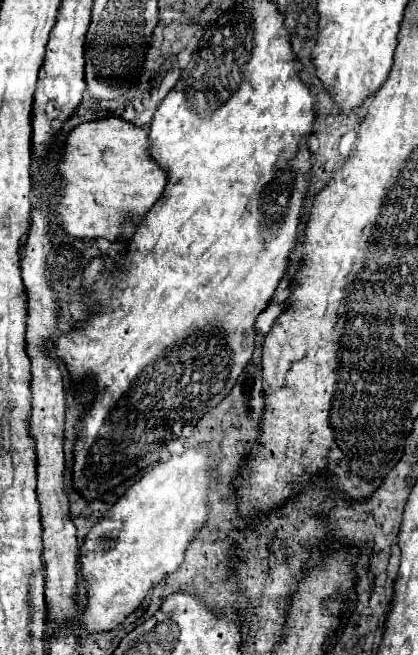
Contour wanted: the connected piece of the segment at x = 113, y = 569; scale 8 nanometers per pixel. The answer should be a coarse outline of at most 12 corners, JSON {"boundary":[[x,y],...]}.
{"boundary":[[212,456],[156,464],[86,534],[80,626],[120,626],[182,564]]}

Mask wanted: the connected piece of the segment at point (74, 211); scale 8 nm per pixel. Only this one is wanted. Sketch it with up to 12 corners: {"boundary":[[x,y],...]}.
{"boundary":[[80,124],[58,162],[56,220],[126,242],[162,196],[148,130]]}

